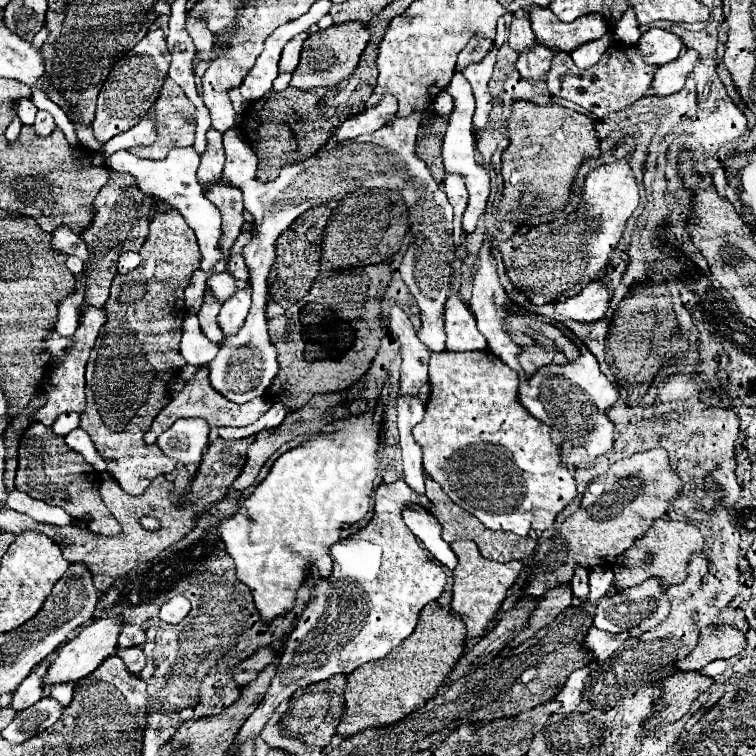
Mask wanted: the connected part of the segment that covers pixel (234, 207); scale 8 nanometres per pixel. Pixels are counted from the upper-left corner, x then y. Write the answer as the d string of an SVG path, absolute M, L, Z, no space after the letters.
M202 184L204 196L220 210L222 214L222 232L224 238L220 242L220 248L224 252L230 252L232 244L242 232L244 226L244 206L242 206L242 192L240 190L218 190L218 184Z

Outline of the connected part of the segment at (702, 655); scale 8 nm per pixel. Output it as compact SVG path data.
M708 626L700 630L698 646L676 666L680 670L702 670L706 664L718 658L732 658L746 648L746 634L732 626Z

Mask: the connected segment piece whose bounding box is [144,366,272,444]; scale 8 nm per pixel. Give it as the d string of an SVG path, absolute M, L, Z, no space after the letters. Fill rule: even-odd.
M202 366L196 370L196 374L184 384L184 388L168 402L168 406L164 406L160 410L160 414L156 416L156 420L152 422L150 430L146 430L144 434L144 442L146 444L154 444L156 438L168 428L172 426L174 420L178 418L204 418L208 422L210 428L219 428L219 427L242 427L256 422L268 408L272 406L270 400L266 398L256 398L256 400L250 400L246 404L232 404L228 402L224 396L220 396L216 390L212 390L210 382L208 382L208 366Z

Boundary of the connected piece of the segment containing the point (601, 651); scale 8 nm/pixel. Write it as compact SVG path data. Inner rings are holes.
M590 628L584 640L584 646L590 648L596 654L596 660L602 664L629 638L627 632L612 634L598 628Z

